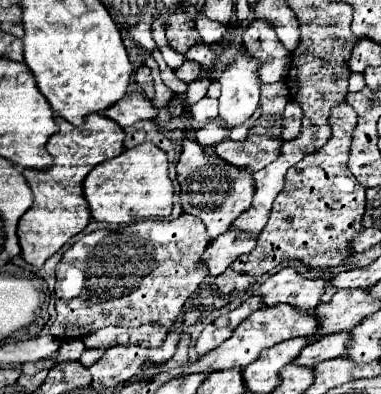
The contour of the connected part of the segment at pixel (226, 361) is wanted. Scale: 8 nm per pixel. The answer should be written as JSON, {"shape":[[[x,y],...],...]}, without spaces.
{"shape":[[[277,304],[277,306],[263,306],[259,310],[255,310],[251,316],[247,316],[233,332],[233,336],[229,340],[225,340],[219,348],[215,348],[213,352],[199,356],[199,360],[187,368],[181,370],[181,374],[189,374],[189,372],[215,372],[215,370],[227,370],[227,368],[243,368],[251,362],[257,360],[257,356],[261,354],[261,350],[267,350],[283,340],[295,338],[295,336],[315,336],[317,330],[321,328],[321,320],[317,318],[315,310],[299,310],[293,308],[291,304]]]}

